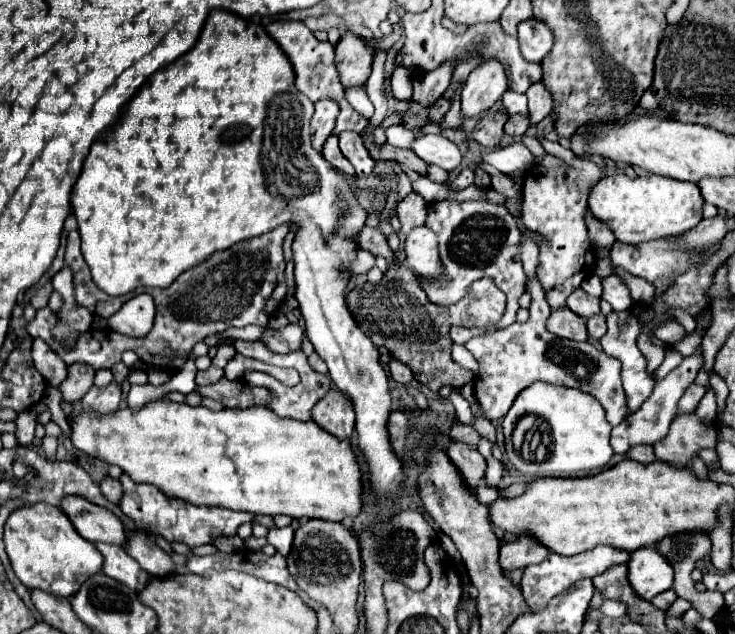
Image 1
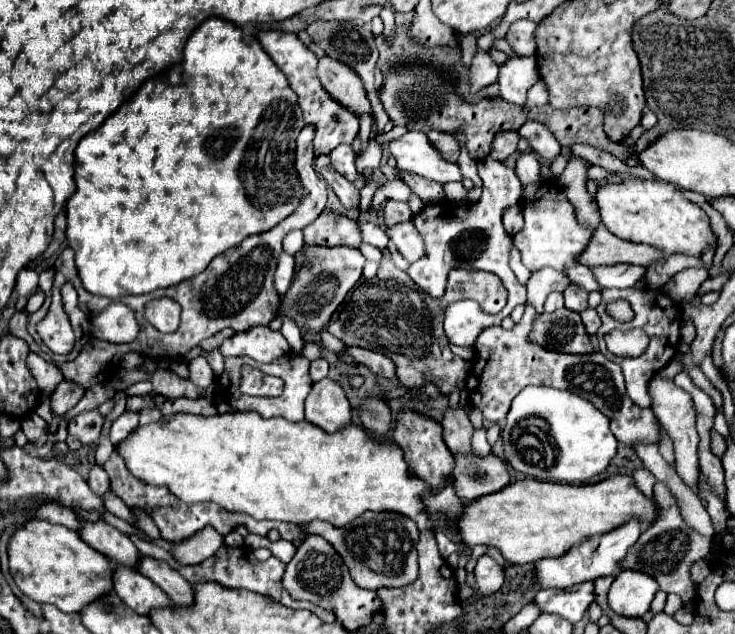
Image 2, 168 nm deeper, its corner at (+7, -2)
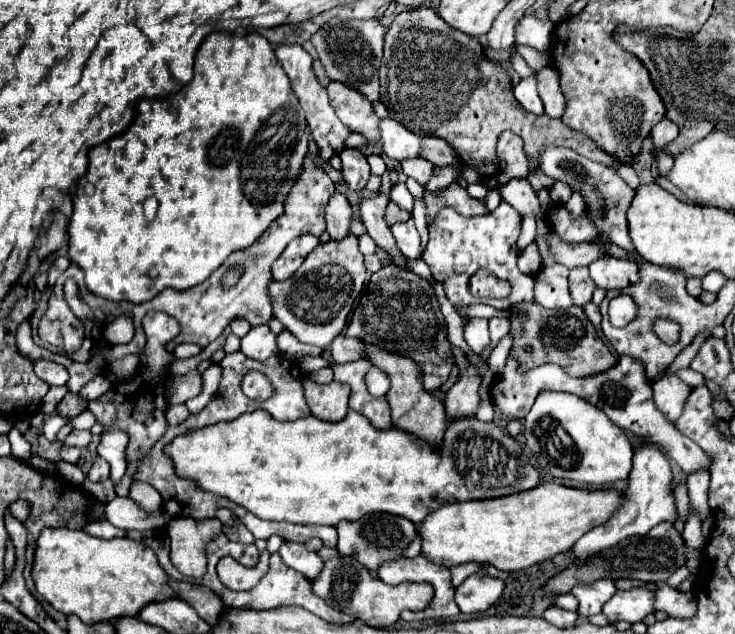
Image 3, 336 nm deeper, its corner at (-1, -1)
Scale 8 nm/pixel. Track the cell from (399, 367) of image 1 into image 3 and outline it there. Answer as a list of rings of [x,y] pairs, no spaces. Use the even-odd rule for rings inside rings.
[[[338,335],[330,345],[330,353],[336,363],[352,363],[358,359],[366,359],[366,345],[364,341],[352,341],[344,335]]]

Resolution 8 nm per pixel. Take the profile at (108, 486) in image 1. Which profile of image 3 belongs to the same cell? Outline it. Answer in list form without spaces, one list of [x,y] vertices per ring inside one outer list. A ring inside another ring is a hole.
[[[96,457],[96,459],[94,459],[94,465],[92,465],[90,473],[88,473],[88,479],[94,481],[94,483],[102,483],[102,481],[108,479],[108,475],[110,475],[108,463],[106,463],[102,457]]]

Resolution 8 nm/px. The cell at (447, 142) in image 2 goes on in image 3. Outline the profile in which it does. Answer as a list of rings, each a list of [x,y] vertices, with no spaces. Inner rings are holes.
[[[422,137],[422,151],[420,155],[436,167],[450,167],[458,163],[456,151],[440,137]]]

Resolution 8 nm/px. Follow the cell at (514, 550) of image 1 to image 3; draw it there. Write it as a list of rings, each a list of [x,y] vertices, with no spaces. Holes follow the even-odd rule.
[[[474,573],[456,589],[456,603],[462,613],[486,611],[490,605],[498,601],[502,591],[502,579],[492,577],[488,573]]]

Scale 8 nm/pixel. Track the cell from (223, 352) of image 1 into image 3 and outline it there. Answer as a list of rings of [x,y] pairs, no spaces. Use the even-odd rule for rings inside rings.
[[[258,325],[252,327],[244,337],[242,337],[242,347],[240,351],[256,361],[266,361],[270,357],[280,355],[276,335],[270,331],[268,325]]]

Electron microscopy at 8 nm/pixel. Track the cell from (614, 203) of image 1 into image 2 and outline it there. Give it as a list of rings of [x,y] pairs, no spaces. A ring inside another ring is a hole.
[[[632,178],[620,184],[602,186],[598,190],[598,208],[602,222],[620,240],[654,246],[666,256],[686,254],[700,258],[712,244],[718,244],[718,236],[712,232],[706,212],[662,180]]]

